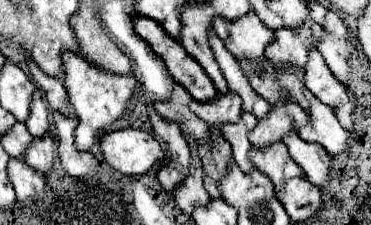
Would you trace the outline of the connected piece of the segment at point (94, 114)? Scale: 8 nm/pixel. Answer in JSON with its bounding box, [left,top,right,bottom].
[63,51,137,151]

